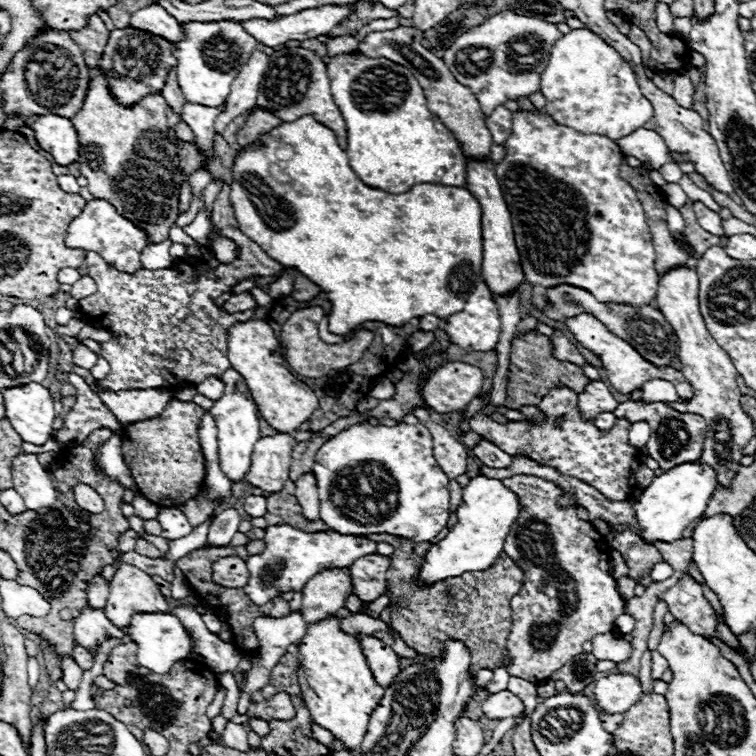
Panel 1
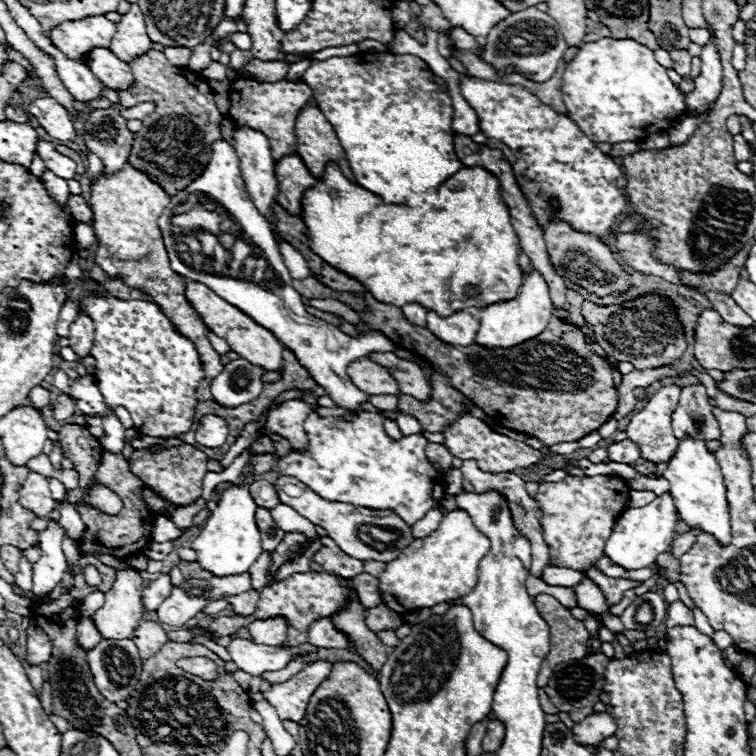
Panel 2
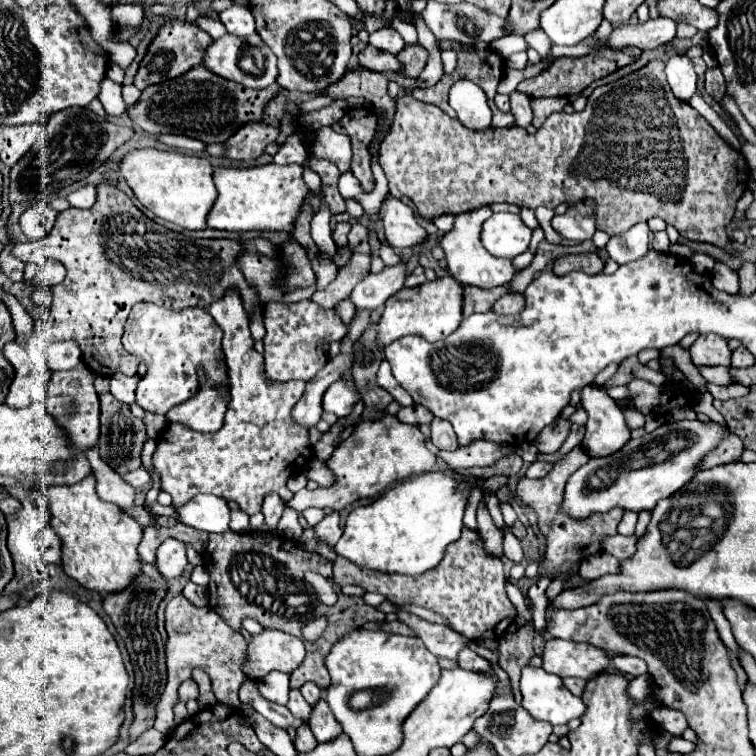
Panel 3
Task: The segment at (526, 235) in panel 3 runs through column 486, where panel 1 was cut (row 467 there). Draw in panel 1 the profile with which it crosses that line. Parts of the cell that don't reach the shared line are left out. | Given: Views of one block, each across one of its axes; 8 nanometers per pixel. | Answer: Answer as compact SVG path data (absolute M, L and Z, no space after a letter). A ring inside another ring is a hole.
M228 368L224 372L226 382L226 394L210 408L210 414L216 420L218 426L218 456L220 456L220 468L232 482L242 482L246 472L250 470L250 456L256 440L260 440L260 424L256 416L256 402L248 396L248 388L242 380L242 376Z

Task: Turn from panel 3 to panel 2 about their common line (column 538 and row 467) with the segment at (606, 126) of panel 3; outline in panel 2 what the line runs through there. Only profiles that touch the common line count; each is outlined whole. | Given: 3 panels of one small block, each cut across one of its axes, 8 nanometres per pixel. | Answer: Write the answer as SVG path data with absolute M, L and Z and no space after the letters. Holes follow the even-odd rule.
M190 444L164 448L158 452L140 448L140 450L134 450L132 456L128 458L130 472L134 476L138 476L140 480L144 480L144 484L148 484L148 488L156 490L162 498L168 498L176 506L188 506L202 496L202 484L204 484L204 476L208 472L206 462L208 462L208 456Z

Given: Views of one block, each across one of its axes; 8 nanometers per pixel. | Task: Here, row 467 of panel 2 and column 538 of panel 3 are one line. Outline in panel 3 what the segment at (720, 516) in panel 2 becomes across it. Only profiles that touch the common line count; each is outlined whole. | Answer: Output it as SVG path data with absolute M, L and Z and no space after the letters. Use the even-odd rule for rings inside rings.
M522 668L522 706L536 718L546 720L552 726L566 724L572 718L582 718L586 704L574 696L560 676L548 674L542 668Z

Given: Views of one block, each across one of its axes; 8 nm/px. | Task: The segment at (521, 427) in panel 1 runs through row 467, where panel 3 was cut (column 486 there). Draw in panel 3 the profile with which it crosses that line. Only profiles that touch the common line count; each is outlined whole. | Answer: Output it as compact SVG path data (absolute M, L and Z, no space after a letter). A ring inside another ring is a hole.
M462 528L462 536L448 544L448 552L440 560L438 566L426 570L420 576L392 576L392 574L380 574L380 572L368 572L362 568L356 568L354 564L348 564L348 560L336 558L334 562L334 584L356 584L364 588L366 592L378 592L386 596L396 606L416 604L422 608L430 608L436 614L444 616L448 620L448 626L460 634L464 634L470 640L486 640L496 638L500 640L508 626L516 620L518 610L508 600L504 590L504 566L498 556L492 556L484 550L484 540L476 530Z

